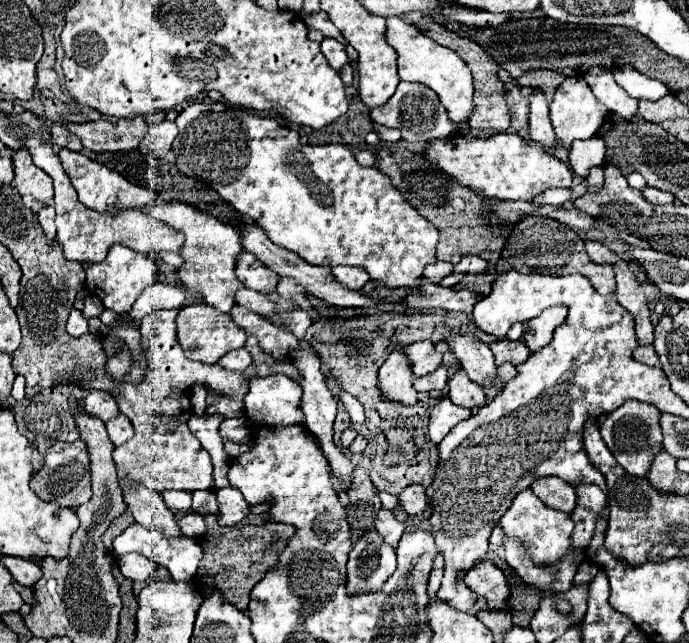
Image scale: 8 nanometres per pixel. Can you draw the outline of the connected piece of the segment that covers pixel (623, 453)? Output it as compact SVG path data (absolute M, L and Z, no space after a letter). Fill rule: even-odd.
M628 400L612 414L608 414L600 422L600 434L614 458L622 464L622 468L634 476L646 476L652 464L652 458L662 448L662 430L660 430L660 410L654 404Z

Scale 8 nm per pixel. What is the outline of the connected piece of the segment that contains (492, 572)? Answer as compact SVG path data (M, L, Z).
M482 560L474 568L470 568L466 586L482 596L490 610L510 610L508 578L494 562Z

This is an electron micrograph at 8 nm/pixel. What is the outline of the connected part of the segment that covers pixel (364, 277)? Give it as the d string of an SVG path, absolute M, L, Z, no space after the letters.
M336 266L332 268L332 274L340 280L340 284L344 284L346 288L356 288L356 290L362 290L362 286L370 280L368 272L358 266Z

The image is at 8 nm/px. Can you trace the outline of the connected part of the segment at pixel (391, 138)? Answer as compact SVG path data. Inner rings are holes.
M374 124L373 128L377 132L381 132L378 134L381 137L381 139L384 141L395 142L395 141L399 141L401 139L400 131L397 129L389 130L385 126L381 126L381 125L377 125L377 124Z

